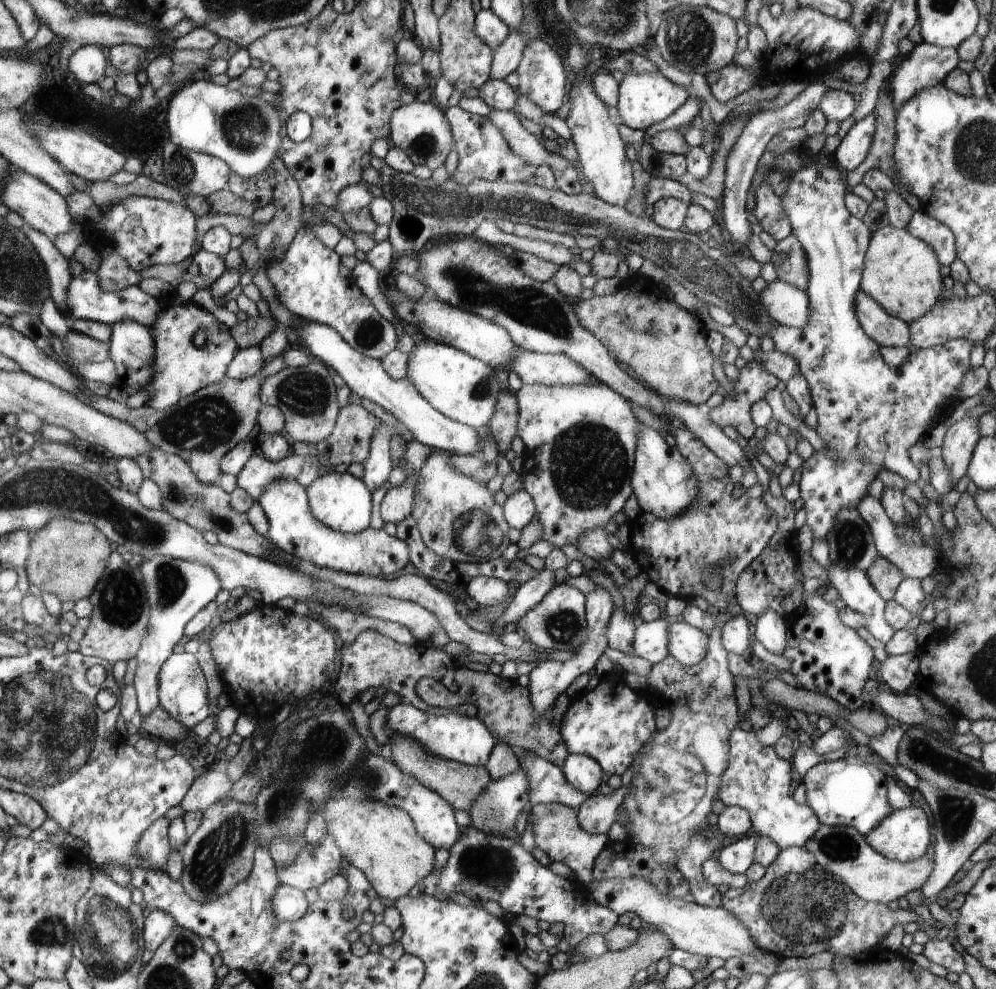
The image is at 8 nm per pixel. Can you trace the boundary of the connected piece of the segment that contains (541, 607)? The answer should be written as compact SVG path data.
M568 581L558 583L513 629L526 639L527 646L547 652L567 650L573 653L586 640L585 597Z

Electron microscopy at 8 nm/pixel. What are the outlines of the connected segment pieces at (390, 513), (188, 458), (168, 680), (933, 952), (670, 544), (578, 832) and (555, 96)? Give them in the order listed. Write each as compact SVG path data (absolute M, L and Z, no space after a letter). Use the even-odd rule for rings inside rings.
M410 475L401 486L387 490L380 506L381 517L385 522L397 525L411 514L416 482L416 476Z
M284 353L272 358L271 361L267 360L261 371L253 377L235 381L225 376L224 379L188 395L176 406L162 410L152 407L131 409L124 403L117 403L108 397L99 397L82 385L77 386L75 397L98 412L134 425L134 428L142 432L154 447L165 453L182 457L206 484L219 484L222 458L242 442L257 423L263 405L260 398L262 381L288 367L283 356Z
M174 653L161 666L160 670L160 706L169 712L169 715L183 724L187 729L193 729L196 724L202 722L209 714L209 699L207 680L205 674L198 665L196 655L192 653Z
M946 937L929 939L924 944L923 953L930 962L944 966L947 972L964 972L964 959L960 948L948 942Z
M670 422L668 423L669 429L667 432L675 437L676 446L680 449L682 456L685 456L693 465L693 471L696 473L701 485L701 491L691 508L676 518L662 519L650 513L640 512L630 520L628 522L629 551L640 566L640 572L646 574L649 580L654 582L661 590L672 597L687 601L691 598L704 598L710 606L716 606L722 614L725 614L726 608L730 604L736 604L734 592L737 579L746 570L746 567L752 564L757 556L765 550L769 540L776 534L780 521L762 498L753 499L749 497L747 490L744 488L740 498L736 498L734 492L732 492L736 483L730 480L726 461L723 461L721 457L708 448L693 432L688 429L678 429L673 432ZM714 564L722 564L727 577L721 580L718 588L711 589L705 583L703 575L705 574L705 568Z
M552 803L532 805L528 813L528 821L533 826L535 846L546 852L553 861L564 862L575 875L575 878L588 889L593 880L593 867L602 851L610 843L607 834L586 832L577 819L577 809Z
M536 37L526 45L522 55L522 60L515 70L516 76L519 78L518 90L524 94L530 102L534 102L544 113L554 113L562 104L564 104L564 96L566 96L566 70L562 66L560 54L550 46Z

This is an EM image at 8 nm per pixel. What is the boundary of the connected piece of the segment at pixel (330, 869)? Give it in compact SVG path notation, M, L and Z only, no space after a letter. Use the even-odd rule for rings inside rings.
M325 820L325 835L322 836L321 841L319 843L305 843L302 847L302 850L298 853L298 856L294 859L292 864L286 865L284 868L277 867L277 876L278 876L278 884L280 885L288 885L295 889L300 889L301 891L306 892L306 890L310 890L310 888L318 888L322 883L325 883L326 880L332 878L340 874L341 866L343 862L343 854L340 852L335 840L332 838L331 834L328 832L328 828L326 828L326 820Z

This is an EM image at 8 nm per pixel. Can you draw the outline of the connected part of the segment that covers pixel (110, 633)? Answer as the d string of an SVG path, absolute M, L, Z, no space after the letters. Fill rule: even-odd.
M113 552L109 563L111 565L105 568L96 590L89 596L93 613L84 638L78 642L78 651L87 657L100 657L114 666L117 662L135 658L141 640L147 633L151 608L139 568L132 568L118 552Z

